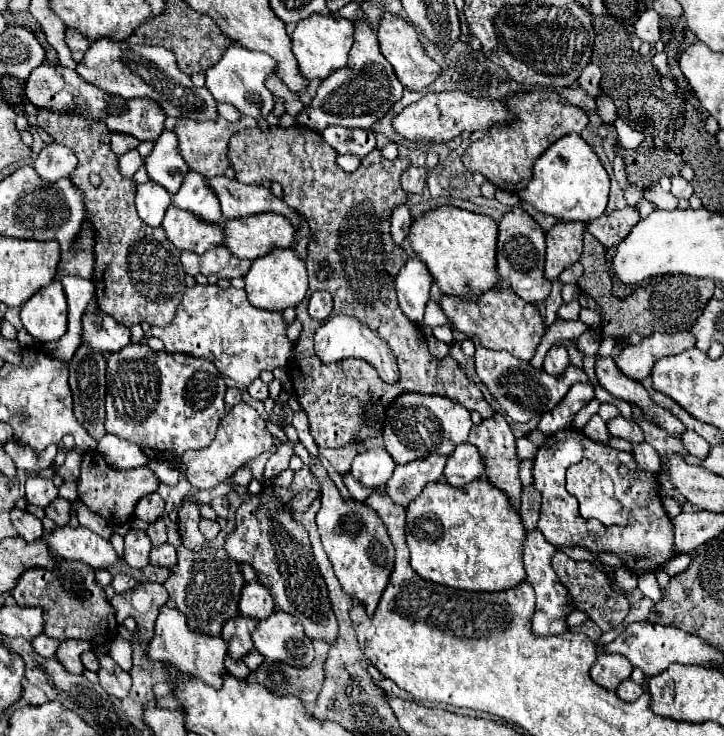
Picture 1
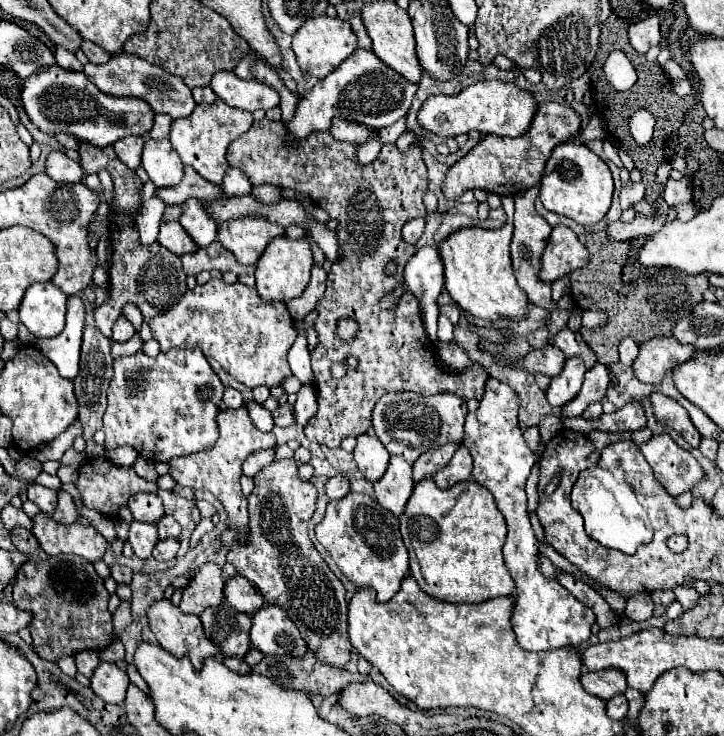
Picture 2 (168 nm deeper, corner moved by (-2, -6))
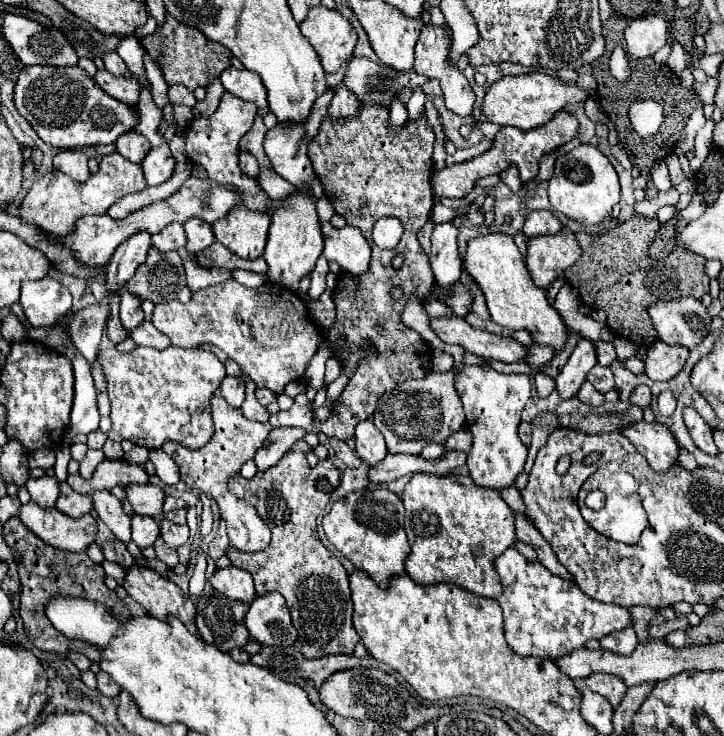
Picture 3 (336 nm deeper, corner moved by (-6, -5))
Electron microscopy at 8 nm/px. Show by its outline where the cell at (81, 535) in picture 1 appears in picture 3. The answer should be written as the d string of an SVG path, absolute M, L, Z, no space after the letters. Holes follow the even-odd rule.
M29 501L27 505L21 505L19 519L45 543L63 551L85 551L97 537L97 523L89 513L79 519L71 519L57 507L43 509Z

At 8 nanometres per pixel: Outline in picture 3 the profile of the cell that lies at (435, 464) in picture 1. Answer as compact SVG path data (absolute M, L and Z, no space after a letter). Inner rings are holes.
M465 427L465 429L457 431L455 435L451 435L445 445L447 445L447 451L459 449L459 451L469 453L469 449L471 449L471 445L473 445L473 435L471 435L471 431Z

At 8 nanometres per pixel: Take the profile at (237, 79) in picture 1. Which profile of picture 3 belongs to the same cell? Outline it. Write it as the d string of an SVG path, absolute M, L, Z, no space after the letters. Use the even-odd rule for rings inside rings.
M229 67L221 73L221 83L231 95L241 97L249 103L255 103L259 109L267 109L267 91L257 73L247 71L247 69L239 71L235 67Z

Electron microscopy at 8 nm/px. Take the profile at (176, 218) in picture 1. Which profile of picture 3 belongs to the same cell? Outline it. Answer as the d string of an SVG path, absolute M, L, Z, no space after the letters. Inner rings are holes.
M171 223L151 237L151 245L159 251L179 251L185 247L185 231L181 223Z

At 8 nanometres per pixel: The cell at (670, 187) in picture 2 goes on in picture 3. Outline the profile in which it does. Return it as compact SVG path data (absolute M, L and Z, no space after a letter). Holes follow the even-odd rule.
M673 153L673 155L669 155L665 161L667 161L667 165L669 165L669 173L671 173L671 181L673 181L673 185L679 185L679 183L683 181L683 171L681 171L679 157Z

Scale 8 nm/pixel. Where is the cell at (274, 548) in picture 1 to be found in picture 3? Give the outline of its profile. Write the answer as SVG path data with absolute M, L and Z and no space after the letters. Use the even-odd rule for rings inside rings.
M287 451L287 455L283 455L283 459L277 465L273 465L267 471L257 471L253 479L245 479L239 473L229 479L229 491L257 509L261 519L269 523L273 539L271 545L259 553L243 553L235 551L235 547L229 547L227 557L235 567L243 567L253 575L257 595L277 591L287 599L287 607L293 617L293 627L297 629L297 639L301 643L299 651L307 659L319 659L323 655L333 655L333 653L353 653L353 647L359 643L359 635L353 629L351 621L353 601L349 591L349 575L317 535L317 515L327 507L331 499L329 491L335 489L337 483L339 483L339 469L333 465L331 459L319 461L315 467L309 467L305 453L301 451Z

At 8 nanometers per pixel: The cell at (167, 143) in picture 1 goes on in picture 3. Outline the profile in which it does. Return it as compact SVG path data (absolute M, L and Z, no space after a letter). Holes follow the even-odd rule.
M170 125L164 133L163 143L159 147L153 147L147 157L141 163L143 175L147 185L161 185L165 179L169 179L173 175L173 167L175 167L175 159L169 151L169 141L175 134L182 130L182 127L177 128Z

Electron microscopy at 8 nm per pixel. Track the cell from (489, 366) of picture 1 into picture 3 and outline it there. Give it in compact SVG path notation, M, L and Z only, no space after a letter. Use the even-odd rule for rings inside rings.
M581 337L577 347L573 349L573 353L569 355L565 367L559 371L559 375L555 377L555 385L557 391L563 399L573 397L581 383L585 381L585 375L597 365L597 355L595 355L595 345L591 339Z

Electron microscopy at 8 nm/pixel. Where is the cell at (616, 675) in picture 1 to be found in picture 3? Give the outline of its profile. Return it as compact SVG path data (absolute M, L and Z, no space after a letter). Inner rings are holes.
M595 673L595 675L587 677L587 679L585 679L585 685L587 685L591 691L599 693L601 697L605 697L613 707L617 707L617 705L621 703L621 699L623 699L623 695L625 695L625 691L627 691L625 683L623 683L619 677L607 675L607 673Z

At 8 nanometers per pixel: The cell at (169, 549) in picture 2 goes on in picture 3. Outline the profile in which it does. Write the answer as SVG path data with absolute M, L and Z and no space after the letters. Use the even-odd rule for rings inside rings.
M163 521L161 523L161 537L169 547L181 547L189 537L189 527Z

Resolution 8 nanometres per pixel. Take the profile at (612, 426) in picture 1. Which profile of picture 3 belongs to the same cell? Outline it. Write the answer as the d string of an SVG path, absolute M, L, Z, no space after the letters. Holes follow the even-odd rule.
M639 385L635 391L633 391L633 395L631 395L631 403L633 405L639 405L639 407L649 407L649 403L651 403L651 389L647 387L647 385Z

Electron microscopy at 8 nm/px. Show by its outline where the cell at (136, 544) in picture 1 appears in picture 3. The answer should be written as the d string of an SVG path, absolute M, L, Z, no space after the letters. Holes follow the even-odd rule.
M133 515L133 543L143 547L149 547L159 537L159 525L153 517L141 517Z

